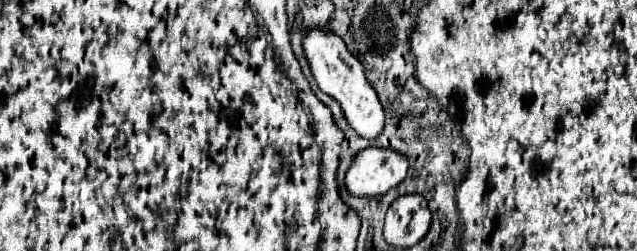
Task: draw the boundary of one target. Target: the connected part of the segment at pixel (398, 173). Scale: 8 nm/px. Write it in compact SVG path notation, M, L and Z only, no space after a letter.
M368 147L354 157L346 187L354 197L380 197L394 189L408 173L408 159L398 151Z

